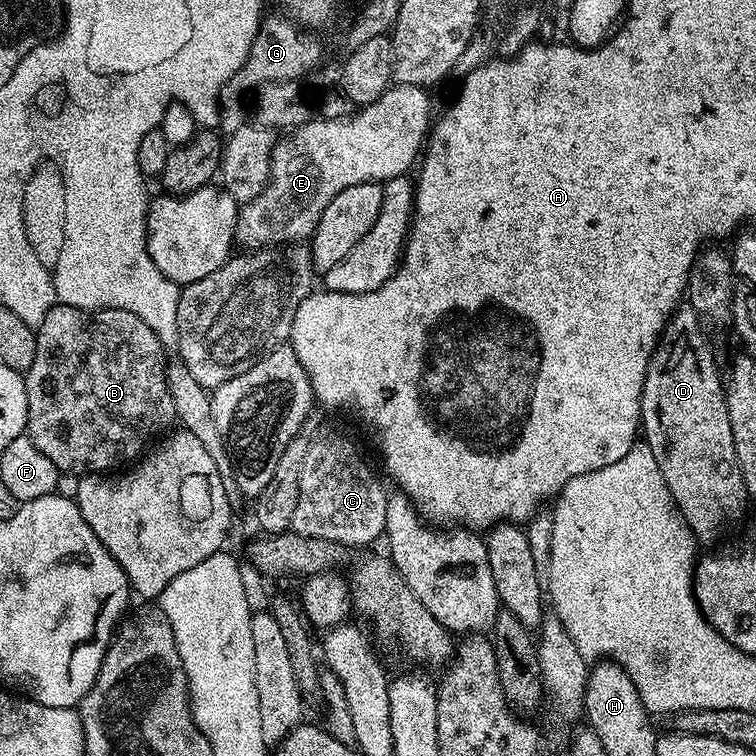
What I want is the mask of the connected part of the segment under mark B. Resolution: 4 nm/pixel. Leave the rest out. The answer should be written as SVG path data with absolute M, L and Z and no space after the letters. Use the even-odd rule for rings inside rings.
M55 304L34 329L37 350L24 376L28 399L26 435L60 472L78 477L111 473L135 461L153 441L163 437L177 423L165 372L166 349L156 332L150 330L138 314L130 314L130 310L89 310Z

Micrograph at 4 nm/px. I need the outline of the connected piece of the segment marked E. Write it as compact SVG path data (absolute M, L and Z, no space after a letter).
M396 82L384 91L382 98L357 107L350 116L333 120L313 118L304 125L285 131L281 135L284 137L281 140L279 137L272 145L268 185L262 190L262 194L258 194L258 198L239 205L235 243L244 244L240 246L245 249L255 250L307 241L318 226L318 218L322 218L322 210L330 206L334 194L342 194L346 186L358 186L362 182L374 184L405 175L409 171L407 168L412 163L417 163L430 131L433 116L427 94L429 93L418 85Z

